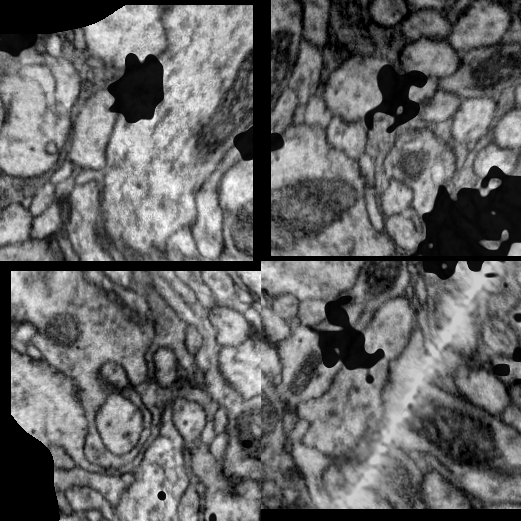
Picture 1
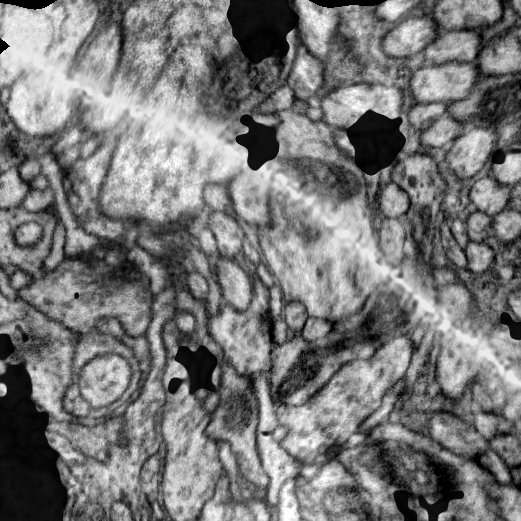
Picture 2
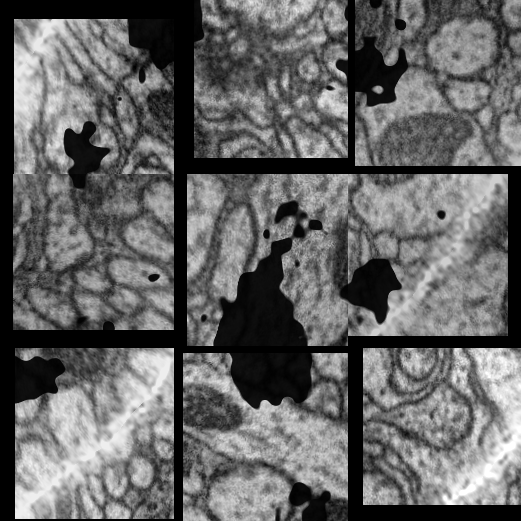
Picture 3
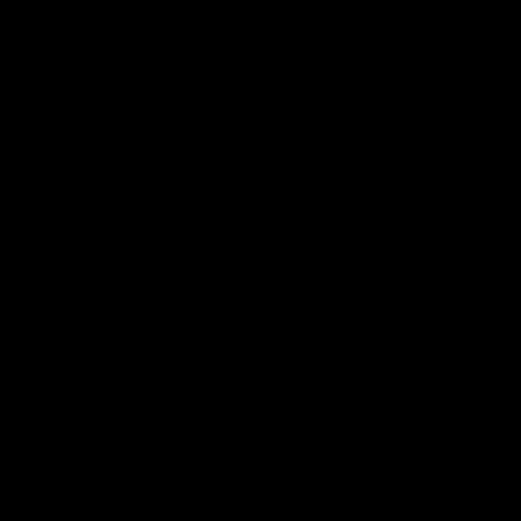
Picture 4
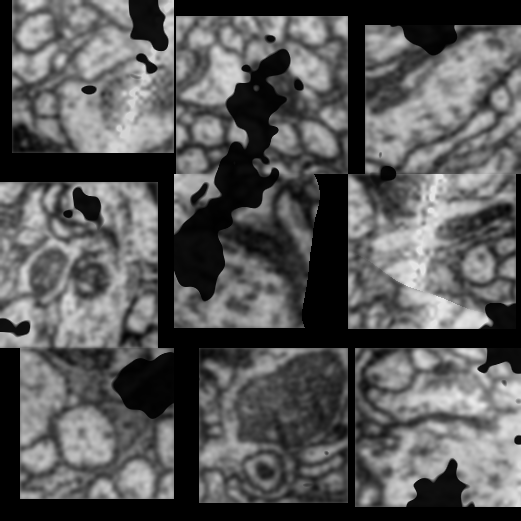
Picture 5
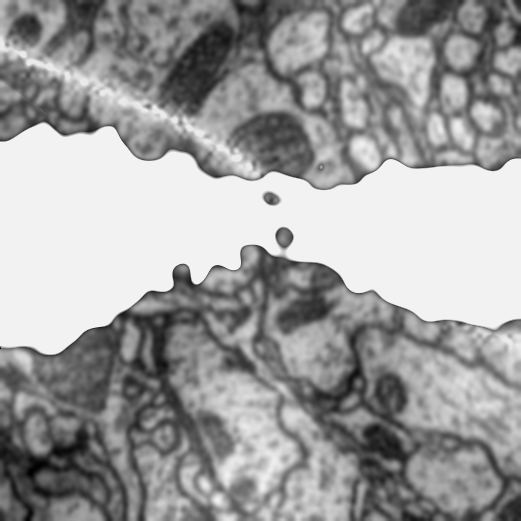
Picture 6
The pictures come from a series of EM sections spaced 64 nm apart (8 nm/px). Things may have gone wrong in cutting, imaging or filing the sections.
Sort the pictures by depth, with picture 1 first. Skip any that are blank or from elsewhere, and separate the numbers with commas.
1, 2, 3, 5, 6

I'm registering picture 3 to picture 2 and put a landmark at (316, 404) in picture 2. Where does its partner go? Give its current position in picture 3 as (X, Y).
(442, 322)

